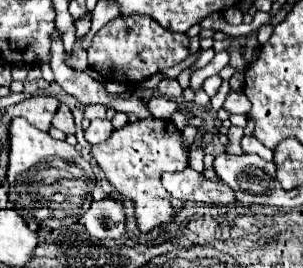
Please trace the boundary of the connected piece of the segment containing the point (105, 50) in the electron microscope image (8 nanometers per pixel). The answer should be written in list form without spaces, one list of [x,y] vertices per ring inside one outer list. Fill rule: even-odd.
[[[117,16],[95,34],[87,54],[89,66],[103,74],[107,80],[137,84],[183,62],[189,56],[189,38],[185,34],[165,30],[149,16]]]

